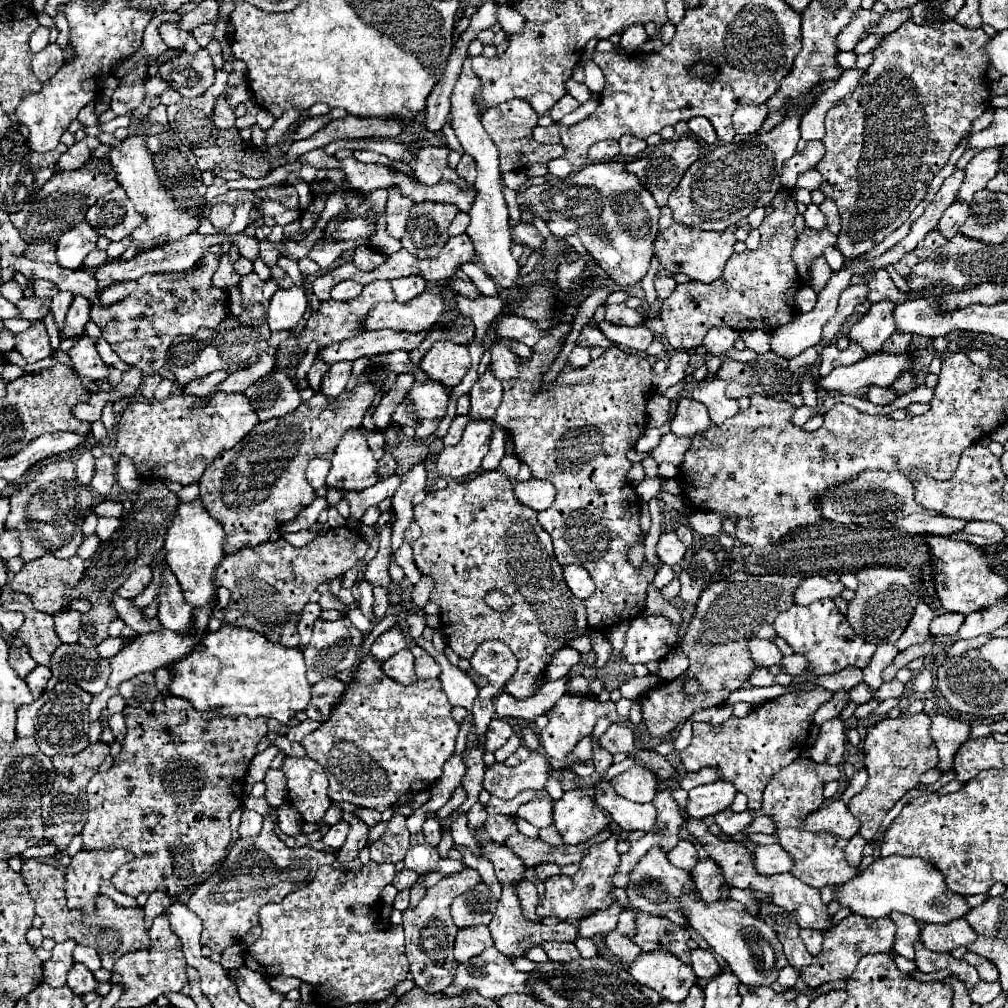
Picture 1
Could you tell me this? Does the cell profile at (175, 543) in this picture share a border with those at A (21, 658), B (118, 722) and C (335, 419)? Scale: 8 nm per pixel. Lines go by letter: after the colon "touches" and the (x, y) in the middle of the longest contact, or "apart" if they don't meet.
A: apart
B: apart
C: touches (216, 520)

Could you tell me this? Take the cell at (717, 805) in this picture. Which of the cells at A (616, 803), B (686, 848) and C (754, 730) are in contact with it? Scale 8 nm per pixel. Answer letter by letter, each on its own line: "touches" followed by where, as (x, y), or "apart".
A: apart
B: apart
C: touches (731, 783)

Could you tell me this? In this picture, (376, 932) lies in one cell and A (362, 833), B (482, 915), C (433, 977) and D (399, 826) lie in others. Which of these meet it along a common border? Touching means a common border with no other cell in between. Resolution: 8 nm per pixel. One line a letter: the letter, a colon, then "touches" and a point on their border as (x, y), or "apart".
A: touches (338, 867)
B: apart
C: touches (406, 957)
D: touches (382, 862)

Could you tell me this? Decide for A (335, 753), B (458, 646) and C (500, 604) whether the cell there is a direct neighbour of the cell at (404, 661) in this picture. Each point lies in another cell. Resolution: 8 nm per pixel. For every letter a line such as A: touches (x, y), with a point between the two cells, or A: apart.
A: touches (395, 680)
B: apart
C: apart

